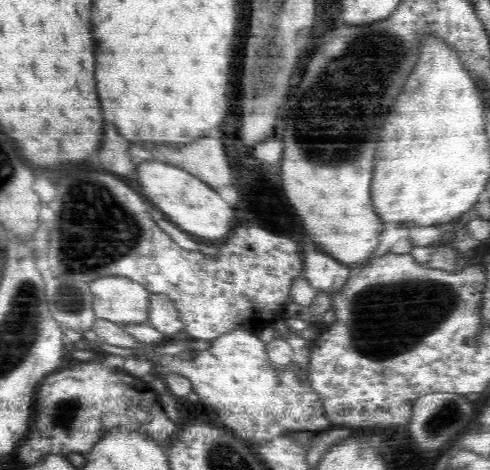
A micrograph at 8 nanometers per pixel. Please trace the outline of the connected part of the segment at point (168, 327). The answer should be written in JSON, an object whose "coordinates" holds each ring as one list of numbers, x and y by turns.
{"coordinates":[[150,293,147,322,165,335,184,330,179,312,172,301,163,294]]}

